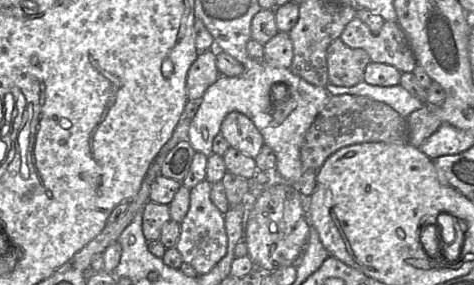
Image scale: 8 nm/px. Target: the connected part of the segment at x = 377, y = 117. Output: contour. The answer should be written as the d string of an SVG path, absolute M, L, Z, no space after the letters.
M331 95L306 132L300 149L304 171L318 171L324 162L343 147L367 142L408 143L406 119L383 102L365 96Z

